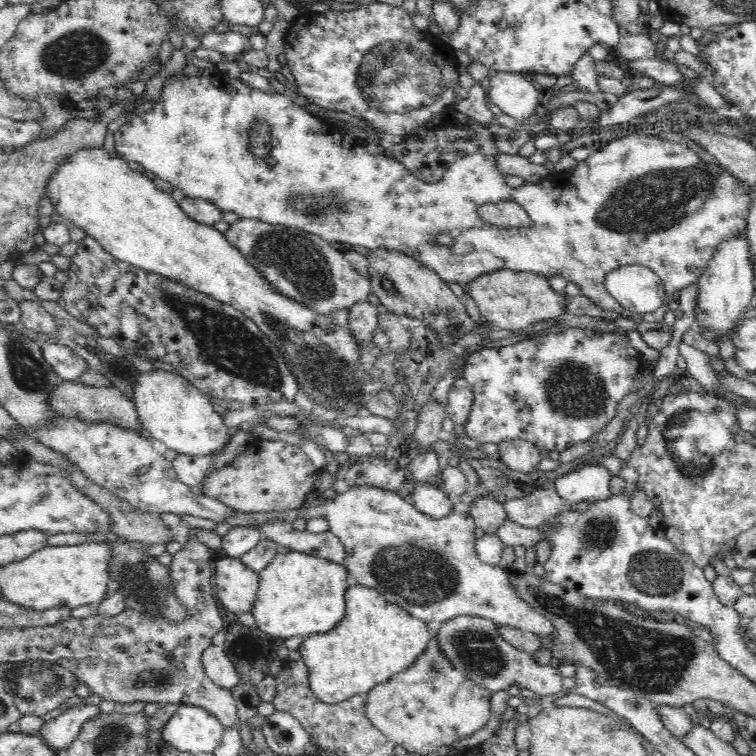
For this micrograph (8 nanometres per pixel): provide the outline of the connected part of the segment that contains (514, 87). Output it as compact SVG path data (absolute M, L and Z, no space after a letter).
M500 72L492 78L488 88L489 103L496 105L504 114L528 127L528 119L540 113L540 90L521 74Z

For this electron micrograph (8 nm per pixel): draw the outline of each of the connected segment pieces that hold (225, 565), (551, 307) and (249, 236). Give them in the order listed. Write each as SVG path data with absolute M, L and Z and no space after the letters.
M226 557L215 562L216 564L216 597L235 615L252 612L259 588L259 574L248 568L242 558Z
M501 268L500 271L488 272L471 280L464 289L467 296L475 300L481 316L490 320L496 329L518 332L566 313L566 293L552 289L548 279L536 272Z
M241 218L230 225L225 235L279 294L312 307L320 315L350 308L370 296L370 280L358 275L357 269L345 258L346 253L332 247L321 236L299 228Z

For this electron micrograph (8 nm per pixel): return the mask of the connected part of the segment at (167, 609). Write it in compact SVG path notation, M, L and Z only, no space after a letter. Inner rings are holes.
M92 538L90 544L108 545L113 550L112 561L109 564L110 581L114 581L120 585L121 589L126 593L124 598L126 610L136 610L139 614L148 614L149 620L162 618L169 624L182 624L188 620L188 609L184 607L181 599L176 597L176 587L174 587L174 579L172 579L172 571L170 565L160 564L158 557L149 554L150 545L140 543L138 541L125 542L98 542L98 538Z

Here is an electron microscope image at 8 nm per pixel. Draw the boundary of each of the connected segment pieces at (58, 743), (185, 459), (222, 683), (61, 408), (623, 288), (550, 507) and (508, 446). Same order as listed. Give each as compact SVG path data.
M71 700L68 708L60 715L44 722L40 730L42 738L58 755L62 748L68 748L72 744L84 722L98 712L96 700Z
M179 454L172 461L179 479L188 486L203 484L205 478L213 471L214 454Z
M210 645L203 652L201 661L212 683L219 688L231 692L240 683L236 666L222 646Z
M63 381L61 385L55 386L48 403L58 416L73 417L83 421L113 422L122 428L136 430L146 439L151 437L141 425L134 401L116 387L98 388L94 385L83 385L80 381Z
M642 265L614 268L606 275L605 287L625 309L636 313L660 308L665 298L662 279Z
M538 489L524 496L502 503L506 518L526 528L536 528L543 521L557 517L568 508L568 503L562 500L557 492L550 489Z
M516 439L501 442L498 455L500 460L511 469L530 472L538 469L538 464L544 454L534 443L524 439Z

